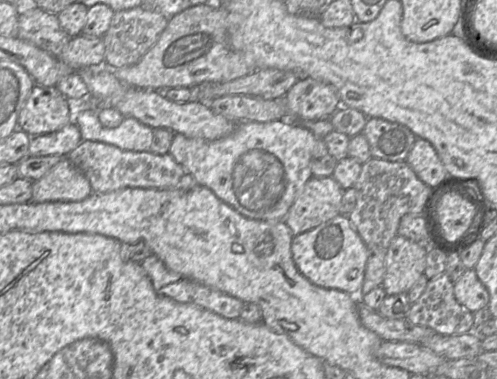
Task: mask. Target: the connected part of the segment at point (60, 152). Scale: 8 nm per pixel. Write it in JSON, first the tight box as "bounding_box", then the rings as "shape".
{"bounding_box":[30,120,82,157],"shape":[[[74,120],[61,129],[30,137],[30,156],[65,157],[82,141],[81,133]]]}

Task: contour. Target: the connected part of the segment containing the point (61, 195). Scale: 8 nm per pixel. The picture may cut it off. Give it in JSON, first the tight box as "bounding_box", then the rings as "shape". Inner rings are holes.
{"bounding_box":[31,157,92,202],"shape":[[[65,157],[33,182],[31,202],[79,202],[92,193],[89,180]]]}

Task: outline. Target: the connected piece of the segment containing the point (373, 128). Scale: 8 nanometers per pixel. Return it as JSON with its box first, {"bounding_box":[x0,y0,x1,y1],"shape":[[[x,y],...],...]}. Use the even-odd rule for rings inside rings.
{"bounding_box":[362,118,417,161],"shape":[[[367,118],[362,134],[369,143],[372,157],[386,161],[405,161],[417,139],[406,126],[382,118]]]}

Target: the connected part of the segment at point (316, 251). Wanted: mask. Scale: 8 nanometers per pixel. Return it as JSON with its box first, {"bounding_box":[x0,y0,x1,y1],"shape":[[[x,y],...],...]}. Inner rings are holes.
{"bounding_box":[291,214,368,295],"shape":[[[338,214],[309,231],[294,235],[291,253],[298,271],[311,283],[349,295],[360,294],[368,249],[346,215]]]}

